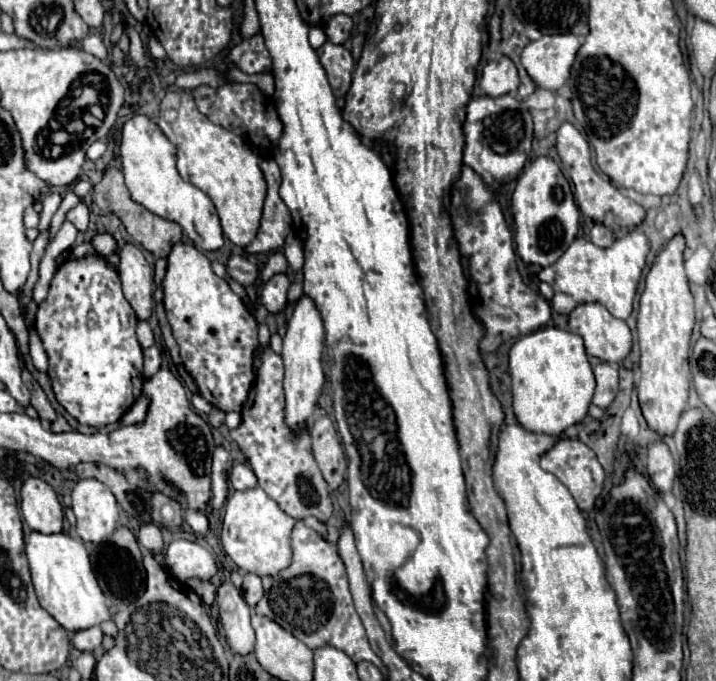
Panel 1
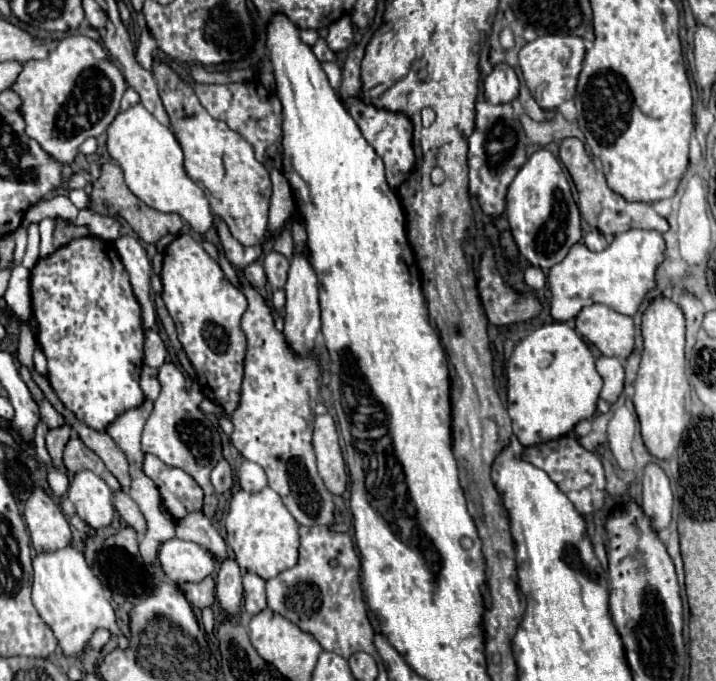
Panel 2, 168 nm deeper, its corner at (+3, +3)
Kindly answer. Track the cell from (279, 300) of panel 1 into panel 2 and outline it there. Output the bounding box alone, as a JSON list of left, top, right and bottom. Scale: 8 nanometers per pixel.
[264,252,288,288]

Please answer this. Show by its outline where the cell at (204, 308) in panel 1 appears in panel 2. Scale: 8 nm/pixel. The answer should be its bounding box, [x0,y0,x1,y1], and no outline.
[162,234,246,414]

